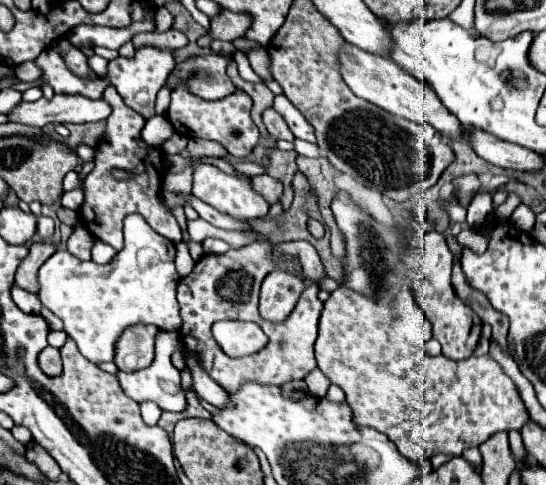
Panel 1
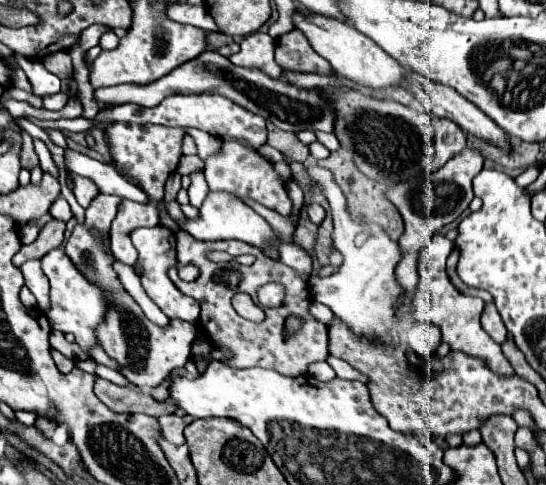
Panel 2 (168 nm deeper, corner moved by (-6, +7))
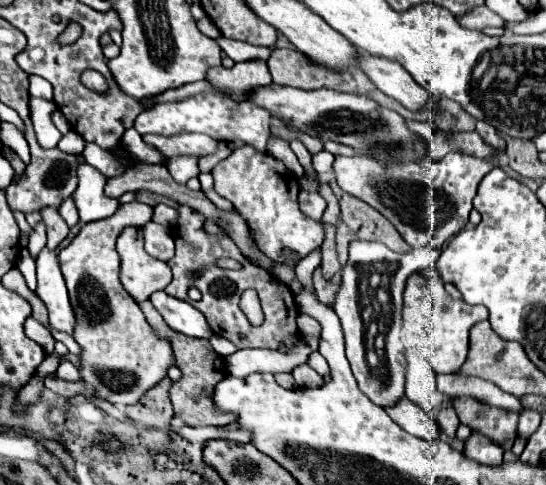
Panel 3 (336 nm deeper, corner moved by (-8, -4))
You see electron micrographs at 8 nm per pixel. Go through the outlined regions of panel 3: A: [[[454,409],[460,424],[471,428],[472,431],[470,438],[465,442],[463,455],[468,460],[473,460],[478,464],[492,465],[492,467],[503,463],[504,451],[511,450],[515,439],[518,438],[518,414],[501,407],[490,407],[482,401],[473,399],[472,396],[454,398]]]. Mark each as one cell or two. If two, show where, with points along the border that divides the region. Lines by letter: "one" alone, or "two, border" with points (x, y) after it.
A: two, border (472, 431), (478, 431), (488, 437), (503, 451)

